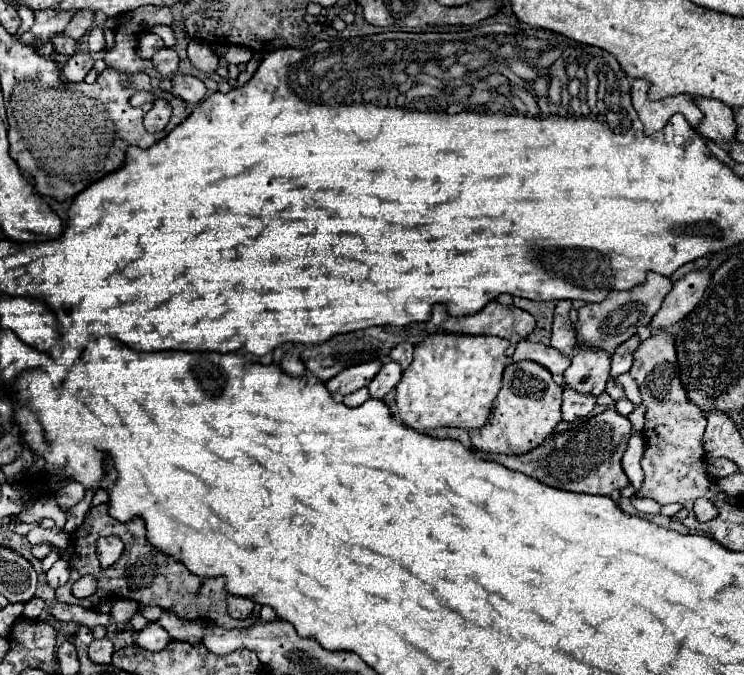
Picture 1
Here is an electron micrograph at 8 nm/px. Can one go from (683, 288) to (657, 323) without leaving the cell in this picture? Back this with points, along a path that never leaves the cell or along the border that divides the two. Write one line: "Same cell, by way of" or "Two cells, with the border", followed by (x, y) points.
Same cell, by way of (672, 300)

